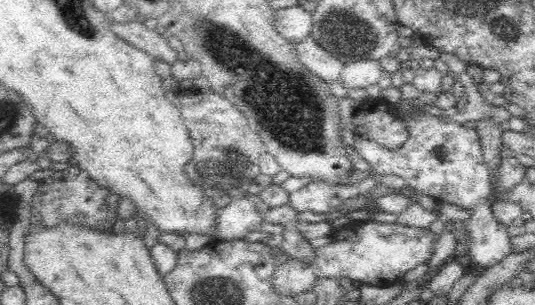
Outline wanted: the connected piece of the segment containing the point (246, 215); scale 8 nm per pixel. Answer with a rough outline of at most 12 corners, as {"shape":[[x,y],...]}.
{"shape":[[248,195],[215,212],[215,239],[242,240],[262,220]]}

